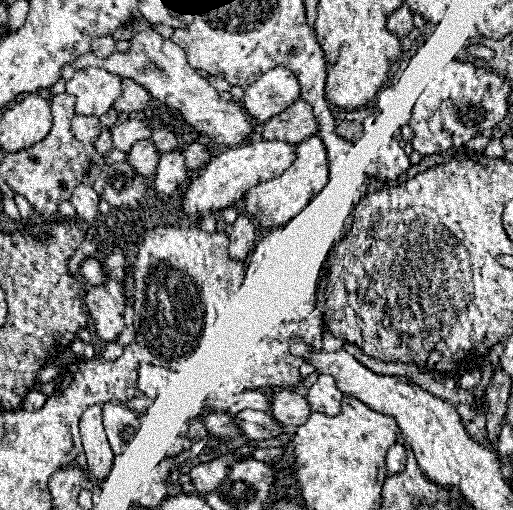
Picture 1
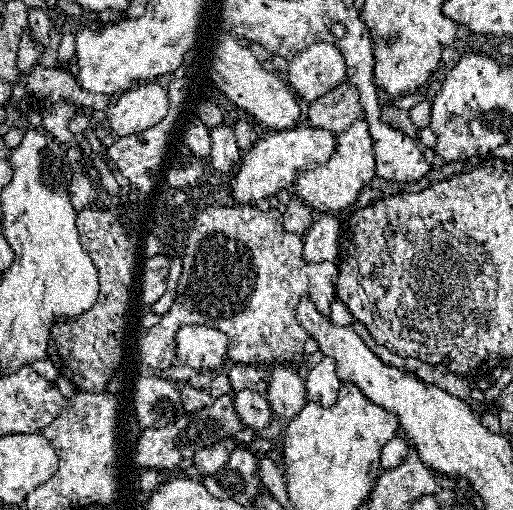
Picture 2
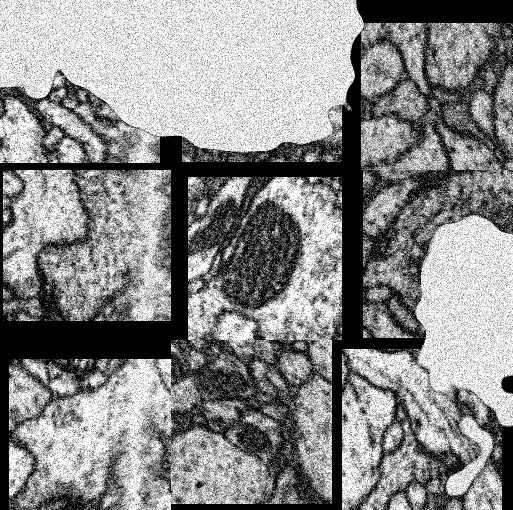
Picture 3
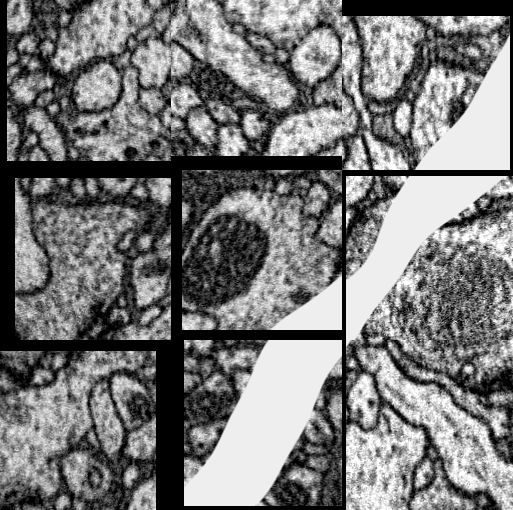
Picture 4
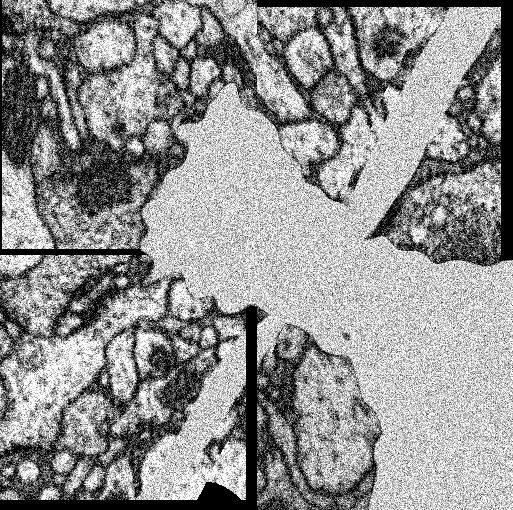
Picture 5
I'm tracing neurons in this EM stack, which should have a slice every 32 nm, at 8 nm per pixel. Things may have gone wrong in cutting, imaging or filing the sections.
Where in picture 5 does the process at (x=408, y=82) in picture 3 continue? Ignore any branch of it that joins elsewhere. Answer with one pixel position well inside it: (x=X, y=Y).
(x=332, y=101)

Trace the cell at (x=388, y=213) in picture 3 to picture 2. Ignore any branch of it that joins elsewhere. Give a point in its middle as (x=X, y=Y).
(x=323, y=244)

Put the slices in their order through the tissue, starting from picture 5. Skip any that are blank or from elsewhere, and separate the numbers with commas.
5, 2, 1, 4, 3

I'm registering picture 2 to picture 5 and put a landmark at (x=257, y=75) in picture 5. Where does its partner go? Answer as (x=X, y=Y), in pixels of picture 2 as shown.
(x=248, y=92)

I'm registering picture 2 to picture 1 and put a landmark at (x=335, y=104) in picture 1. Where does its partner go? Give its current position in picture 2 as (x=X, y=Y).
(x=382, y=90)

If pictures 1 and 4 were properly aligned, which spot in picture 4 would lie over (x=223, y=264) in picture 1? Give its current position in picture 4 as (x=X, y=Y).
(x=294, y=218)

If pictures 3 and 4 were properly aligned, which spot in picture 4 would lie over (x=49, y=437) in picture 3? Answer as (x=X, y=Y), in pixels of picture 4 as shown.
(x=1, y=429)

